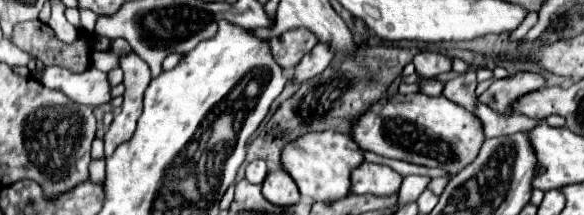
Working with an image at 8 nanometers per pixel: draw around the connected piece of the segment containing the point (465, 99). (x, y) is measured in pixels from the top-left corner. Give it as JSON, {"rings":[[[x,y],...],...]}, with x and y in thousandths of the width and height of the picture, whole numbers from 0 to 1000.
{"rings":[[[800,335],[800,344],[789,344],[783,363],[772,363],[762,381],[762,409],[759,409],[759,447],[786,493],[793,493],[796,512],[810,521],[813,530],[813,502],[817,502],[817,447],[813,447],[813,400],[817,400],[817,363],[813,363],[813,335]]]}

